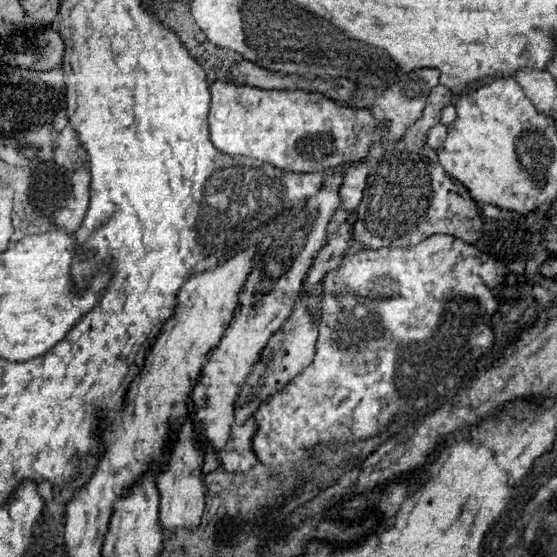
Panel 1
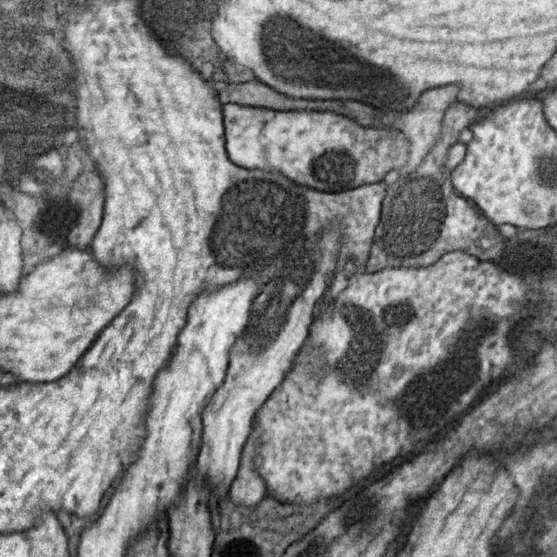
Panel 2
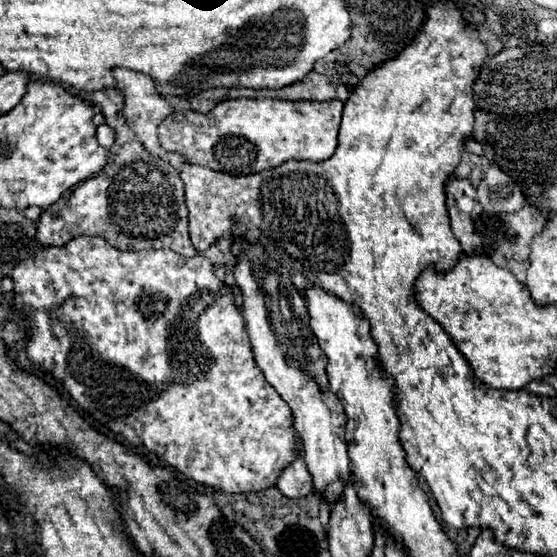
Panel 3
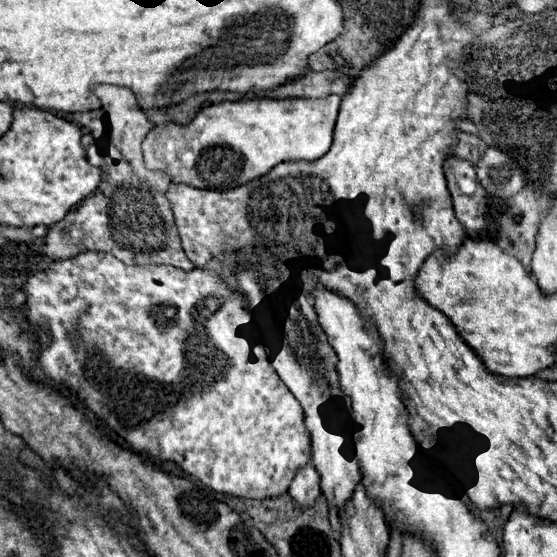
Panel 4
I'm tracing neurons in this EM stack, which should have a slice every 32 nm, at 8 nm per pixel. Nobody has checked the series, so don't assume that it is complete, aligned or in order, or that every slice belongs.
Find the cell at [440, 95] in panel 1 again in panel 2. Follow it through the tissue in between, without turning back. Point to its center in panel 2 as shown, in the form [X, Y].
[422, 219]

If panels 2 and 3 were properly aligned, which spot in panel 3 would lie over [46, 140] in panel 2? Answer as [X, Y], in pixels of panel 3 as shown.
[502, 156]

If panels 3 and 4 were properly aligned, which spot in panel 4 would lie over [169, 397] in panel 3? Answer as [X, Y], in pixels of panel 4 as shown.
[187, 401]

